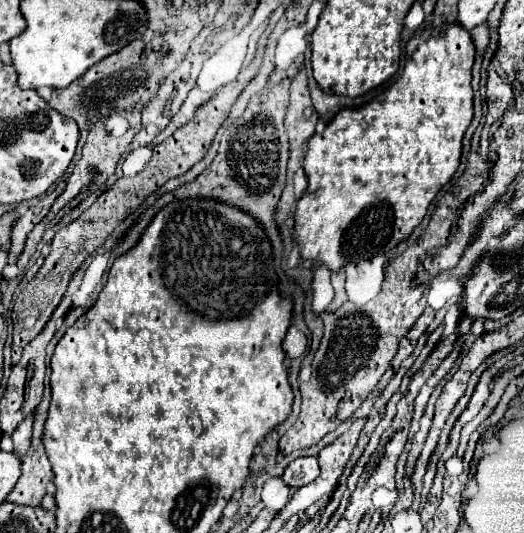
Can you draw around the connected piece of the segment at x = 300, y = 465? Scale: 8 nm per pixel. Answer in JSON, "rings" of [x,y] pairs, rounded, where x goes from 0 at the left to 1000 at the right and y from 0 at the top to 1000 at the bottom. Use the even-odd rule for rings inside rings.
{"rings":[[[576,856],[565,859],[561,867],[553,867],[542,882],[542,904],[553,916],[573,916],[584,912],[588,904],[595,904],[607,893],[607,867],[599,856]]]}

